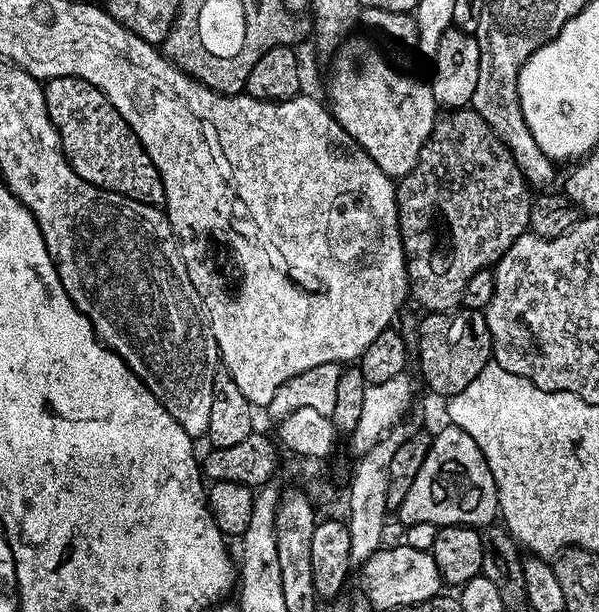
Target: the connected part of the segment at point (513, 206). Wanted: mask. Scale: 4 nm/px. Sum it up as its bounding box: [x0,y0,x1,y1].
[396,107,531,313]

